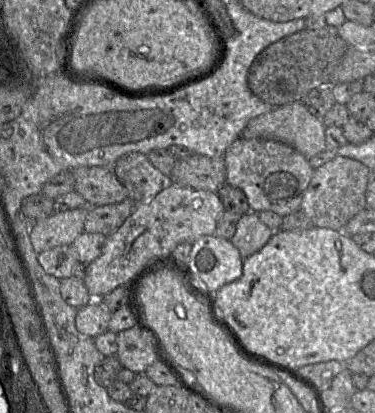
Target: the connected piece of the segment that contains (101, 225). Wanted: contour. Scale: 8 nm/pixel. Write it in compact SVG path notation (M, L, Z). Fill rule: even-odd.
M131 199L119 203L92 206L84 221L84 232L100 233L105 236L118 229L135 208Z

